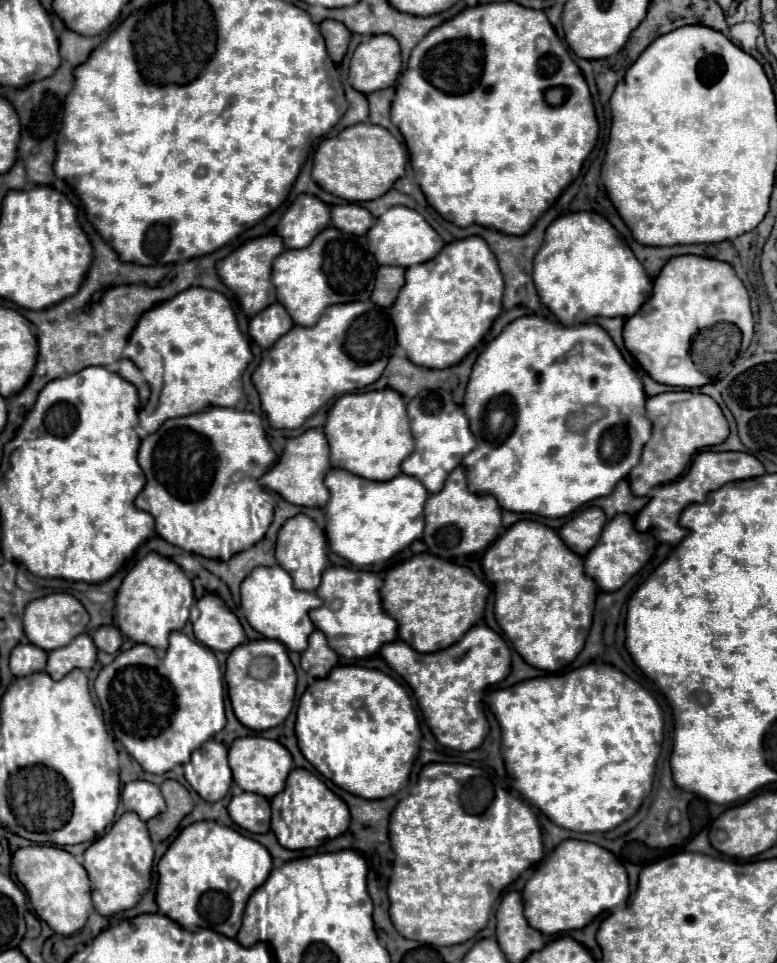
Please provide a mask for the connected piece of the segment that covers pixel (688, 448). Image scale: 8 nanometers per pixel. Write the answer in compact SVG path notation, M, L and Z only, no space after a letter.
M672 391L646 401L646 417L652 423L652 437L644 447L640 463L630 471L628 483L636 497L644 497L648 489L678 480L692 463L694 453L704 447L720 445L728 437L728 423L718 403L702 393Z

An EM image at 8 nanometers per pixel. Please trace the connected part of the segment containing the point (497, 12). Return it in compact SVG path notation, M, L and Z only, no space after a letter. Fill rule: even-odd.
M514 1L506 3L488 3L488 5L476 5L468 7L454 19L442 23L440 27L432 29L414 49L408 61L406 73L402 73L400 83L396 87L396 99L392 103L392 123L400 129L404 135L406 147L410 151L410 163L414 169L416 183L420 185L422 193L426 195L426 201L450 223L458 227L470 227L470 225L482 225L506 235L526 235L532 225L538 221L538 217L552 207L552 203L560 197L560 193L578 177L582 163L590 155L590 151L596 145L598 139L598 121L594 115L592 97L588 91L588 85L582 77L582 71L572 61L570 53L554 33L554 27L546 19L544 11L526 9ZM546 37L550 41L550 49L546 53L540 53L536 49L536 39Z

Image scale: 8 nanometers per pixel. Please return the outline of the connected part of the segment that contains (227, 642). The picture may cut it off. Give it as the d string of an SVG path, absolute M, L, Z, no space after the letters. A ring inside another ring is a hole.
M204 595L198 601L200 617L194 621L194 635L212 651L230 653L246 641L238 617L216 595Z

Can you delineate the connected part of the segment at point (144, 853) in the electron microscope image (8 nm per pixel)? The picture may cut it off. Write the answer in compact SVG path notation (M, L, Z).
M130 811L124 813L112 825L112 829L104 837L96 839L84 853L82 865L94 883L92 889L94 909L106 917L132 909L150 889L152 863L154 863L154 847L146 823L136 813Z

